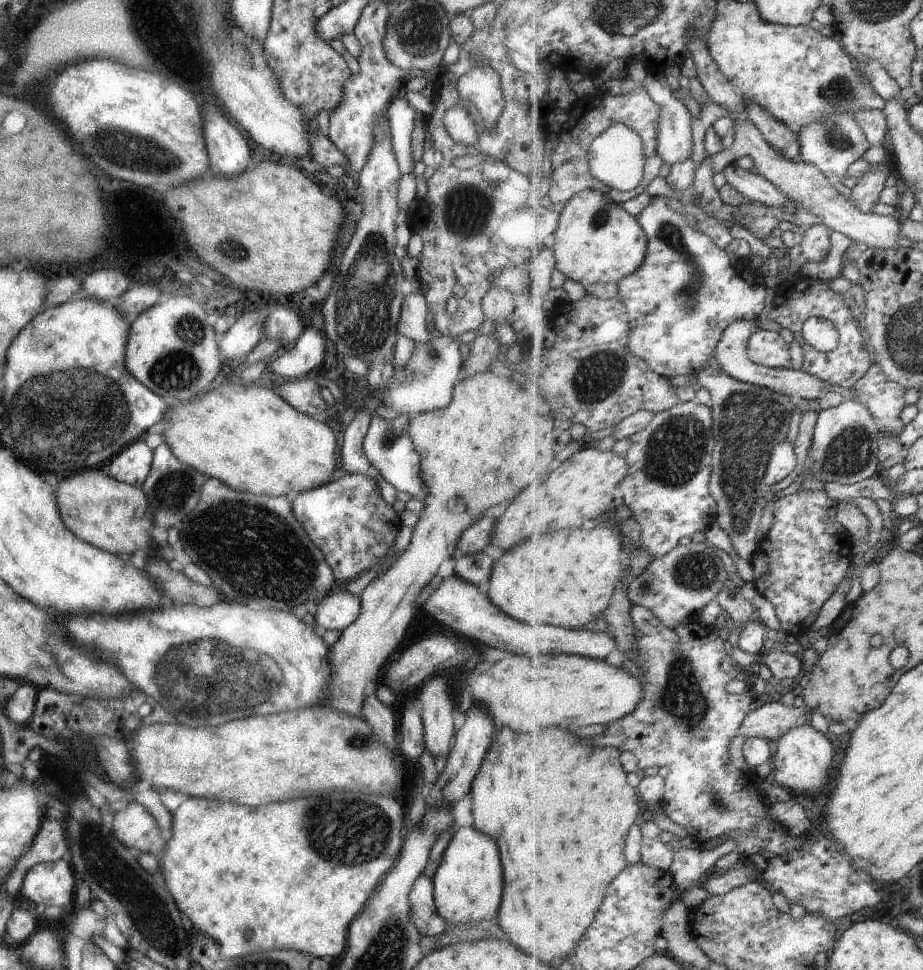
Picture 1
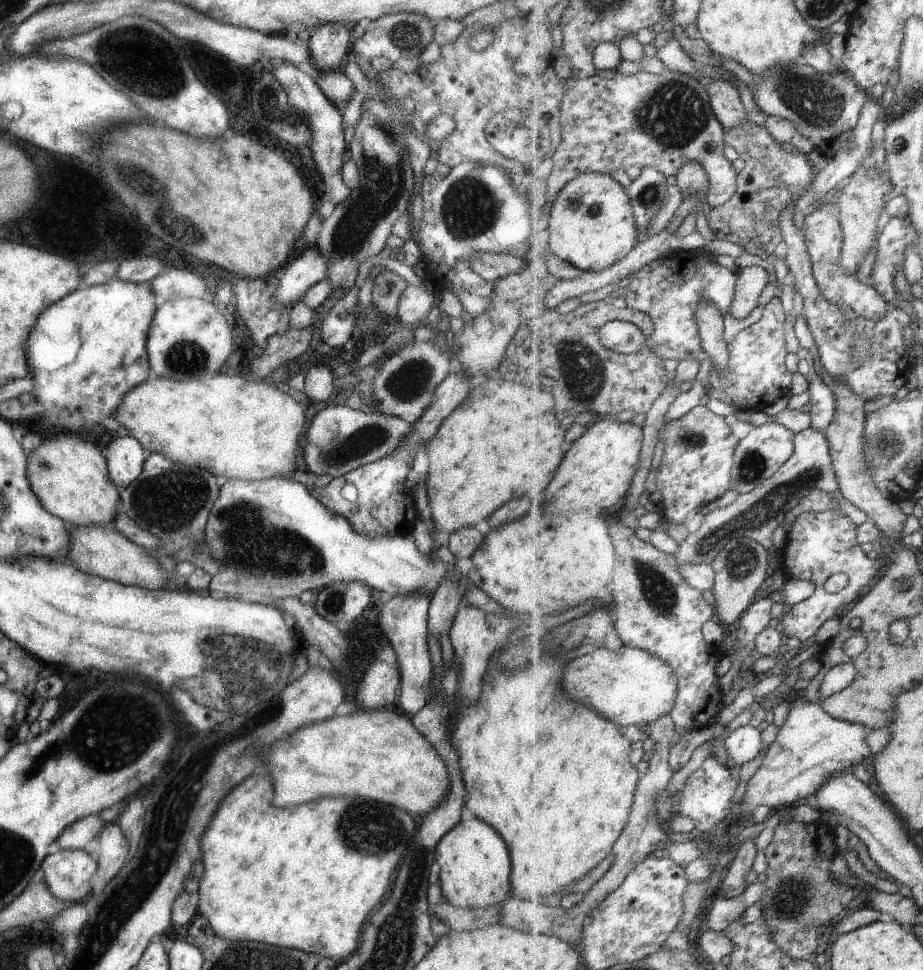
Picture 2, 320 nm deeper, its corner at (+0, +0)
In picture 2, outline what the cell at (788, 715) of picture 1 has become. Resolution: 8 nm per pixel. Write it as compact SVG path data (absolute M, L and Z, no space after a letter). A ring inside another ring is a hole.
M801 693L793 702L793 707L780 727L773 744L768 748L760 769L748 782L748 787L738 806L737 813L743 812L753 818L757 806L766 806L771 811L791 808L799 800L817 794L817 790L833 776L851 771L853 766L871 757L872 751L867 744L869 730L829 715L821 704L813 704Z

